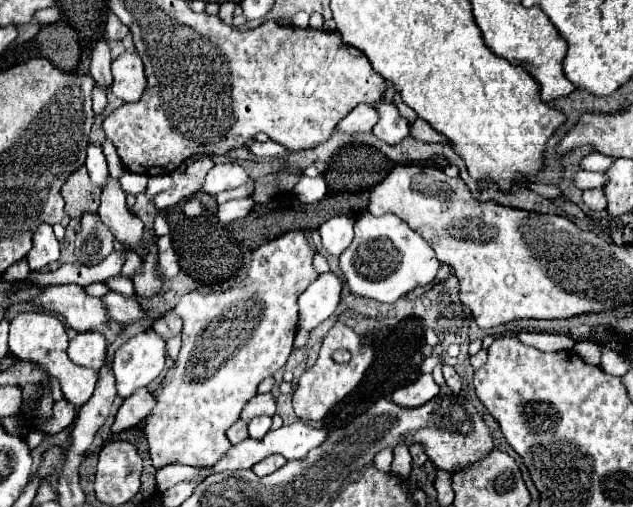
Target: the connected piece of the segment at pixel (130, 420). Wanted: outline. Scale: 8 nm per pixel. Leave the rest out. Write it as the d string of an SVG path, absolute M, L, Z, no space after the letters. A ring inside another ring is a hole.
M151 389L137 391L135 395L127 397L123 401L123 405L119 407L111 431L119 433L129 427L135 427L137 423L143 421L143 417L147 417L147 413L151 413L153 407L155 407L155 395L151 393Z

